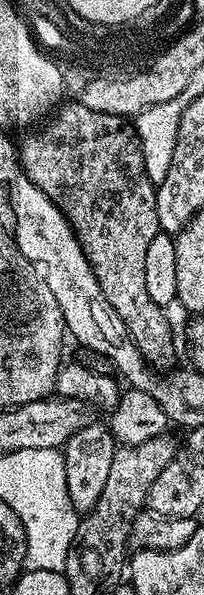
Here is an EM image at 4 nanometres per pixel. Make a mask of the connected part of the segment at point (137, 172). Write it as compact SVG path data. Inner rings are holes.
M77 101L68 102L39 128L41 131L37 135L19 144L20 163L26 177L30 177L46 197L56 200L56 206L72 224L76 240L94 269L94 277L98 277L98 285L102 293L106 293L106 301L110 301L114 313L122 317L122 325L126 325L134 345L138 345L138 353L142 353L153 371L167 373L177 366L176 335L168 320L169 312L159 307L146 289L146 252L150 241L162 231L160 211L156 208L157 184L146 173L140 139L136 136L135 126L125 116L96 112Z

